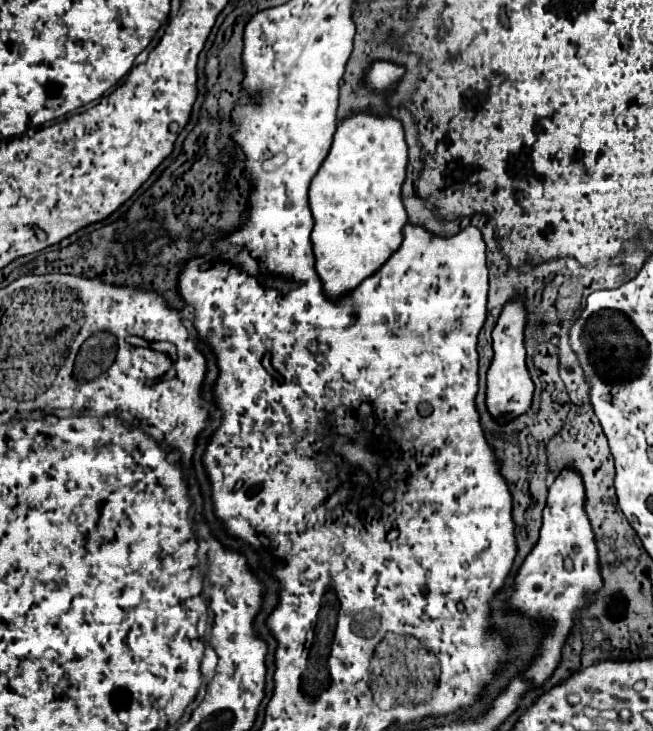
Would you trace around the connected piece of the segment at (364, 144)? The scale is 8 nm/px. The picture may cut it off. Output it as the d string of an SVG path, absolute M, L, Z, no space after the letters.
M360 112L338 122L330 154L310 184L310 210L316 222L312 230L316 272L322 280L324 296L328 300L338 300L356 290L364 278L372 276L374 270L388 260L388 254L394 254L394 250L400 248L404 240L402 230L408 224L400 194L402 182L406 178L406 164L408 146L404 140L402 124L398 120L390 116L380 118L368 112Z

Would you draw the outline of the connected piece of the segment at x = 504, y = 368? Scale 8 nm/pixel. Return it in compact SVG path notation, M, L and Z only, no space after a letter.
M524 298L510 300L500 320L492 332L494 338L494 358L488 368L488 388L486 388L486 406L488 412L498 422L512 422L512 418L518 418L524 414L532 404L534 384L530 380L528 368L526 368L526 350L524 350L524 326L526 326L526 310L524 310Z

